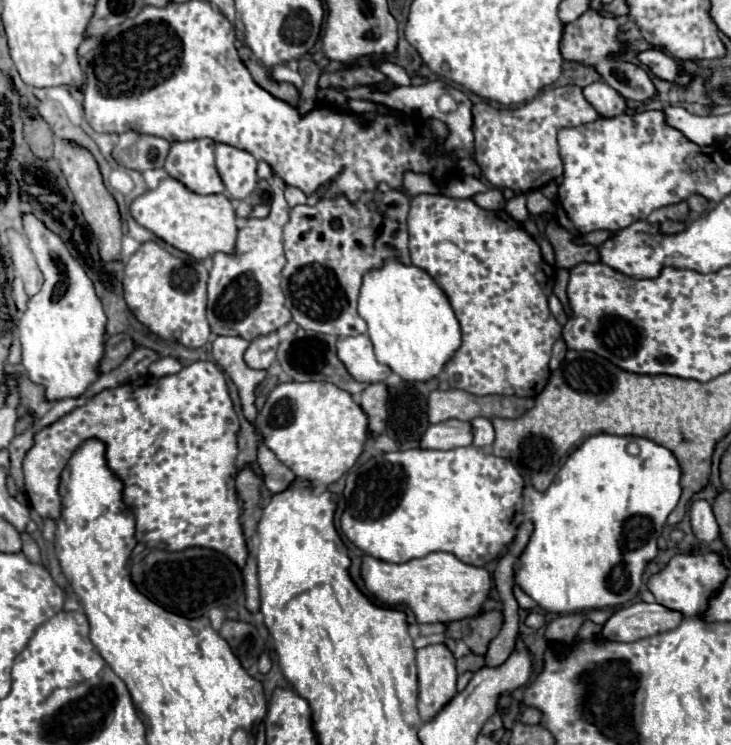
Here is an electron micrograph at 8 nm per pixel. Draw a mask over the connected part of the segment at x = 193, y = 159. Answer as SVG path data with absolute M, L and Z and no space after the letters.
M210 138L174 142L164 170L196 194L224 192L224 184L214 164L214 140Z

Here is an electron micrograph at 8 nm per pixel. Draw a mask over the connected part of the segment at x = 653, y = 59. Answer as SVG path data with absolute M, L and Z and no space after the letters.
M644 50L638 54L638 60L648 66L652 70L652 74L656 74L658 78L670 80L670 82L678 82L678 84L686 84L690 78L688 76L676 76L676 60L670 58L666 52L662 50Z

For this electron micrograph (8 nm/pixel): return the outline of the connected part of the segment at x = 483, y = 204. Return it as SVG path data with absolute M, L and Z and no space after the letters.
M490 188L490 190L482 192L482 194L474 194L472 200L484 210L500 210L506 204L506 200L504 200L504 196L502 196L502 192L498 188Z

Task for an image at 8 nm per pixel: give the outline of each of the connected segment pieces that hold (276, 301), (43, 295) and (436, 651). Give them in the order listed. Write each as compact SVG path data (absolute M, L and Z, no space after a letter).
M276 174L271 177L268 182L278 186L278 190L272 195L270 216L262 220L246 220L238 232L234 252L214 254L214 266L208 280L208 324L214 336L240 336L250 342L256 336L274 332L292 320L280 290L280 272L286 264L282 250L282 228L288 222L290 206L284 198L286 184Z
M30 212L22 216L24 232L30 242L30 250L38 262L38 268L44 274L44 284L38 294L28 300L28 308L24 310L20 324L18 324L18 340L22 346L22 366L26 368L32 382L46 388L48 400L62 400L62 398L76 398L86 392L86 388L98 378L98 364L104 354L102 338L106 328L106 314L102 310L100 298L94 292L92 280L86 276L84 268L72 254L68 252L66 244L56 236L44 222L36 220Z
M434 644L416 650L416 662L418 662L418 686L420 686L418 710L420 718L428 722L436 716L436 712L440 712L440 708L444 708L444 704L448 704L456 696L456 666L454 666L456 660L444 644Z

